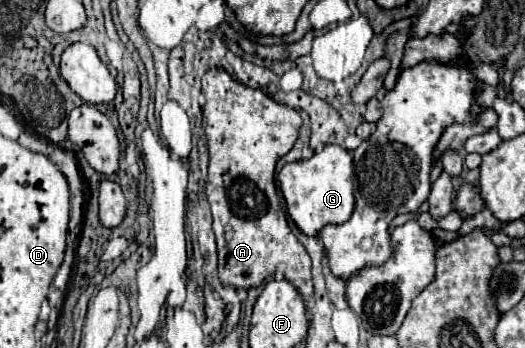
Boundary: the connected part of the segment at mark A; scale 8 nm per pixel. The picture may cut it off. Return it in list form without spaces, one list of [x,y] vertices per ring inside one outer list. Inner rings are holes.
[[[211,69],[203,75],[203,95],[207,99],[203,107],[203,129],[207,135],[207,147],[211,155],[205,193],[213,211],[213,231],[217,237],[221,283],[225,287],[251,289],[261,285],[265,277],[279,273],[287,281],[291,281],[301,295],[311,297],[313,295],[311,259],[305,247],[291,233],[287,217],[279,207],[279,197],[273,181],[273,173],[279,157],[291,151],[293,143],[299,137],[299,129],[301,129],[299,113],[287,105],[275,103],[259,89],[241,85],[223,69]]]

